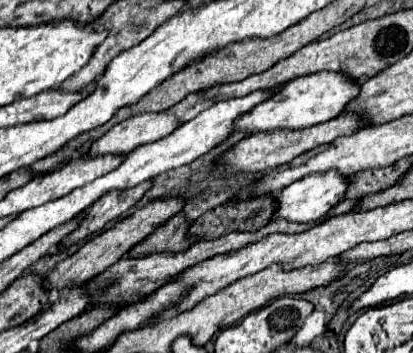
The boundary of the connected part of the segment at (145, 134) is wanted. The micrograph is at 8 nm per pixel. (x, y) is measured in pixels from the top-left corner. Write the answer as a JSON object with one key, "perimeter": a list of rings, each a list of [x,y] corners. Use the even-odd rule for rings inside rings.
{"perimeter":[[[146,112],[116,124],[110,132],[98,138],[88,156],[96,154],[128,154],[142,144],[156,142],[172,134],[180,126],[180,120],[166,112]]]}

